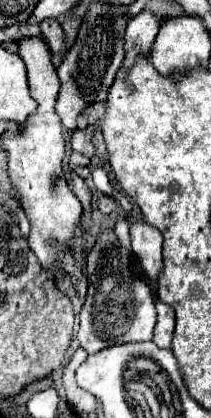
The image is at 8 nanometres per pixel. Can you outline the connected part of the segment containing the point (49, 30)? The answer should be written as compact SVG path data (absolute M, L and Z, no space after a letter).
M48 19L40 25L42 33L44 33L44 39L48 41L48 47L54 55L62 55L62 49L64 49L64 31L60 27L58 21L54 19Z

